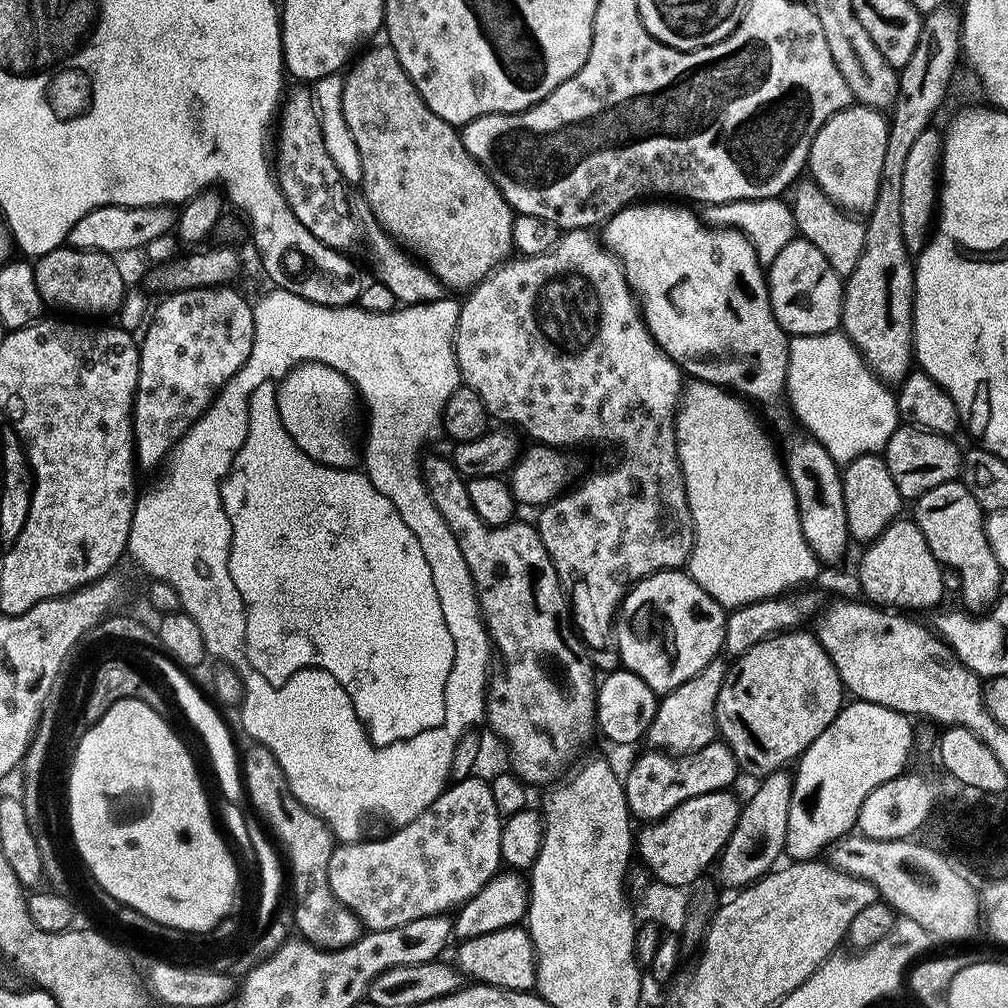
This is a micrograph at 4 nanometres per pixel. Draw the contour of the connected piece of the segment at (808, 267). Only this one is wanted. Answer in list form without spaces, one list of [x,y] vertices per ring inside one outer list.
[[[793,238],[786,246],[782,246],[782,254],[778,254],[778,258],[767,265],[766,279],[774,318],[789,337],[826,334],[840,328],[844,280],[833,270],[830,262],[822,258],[818,246],[814,246],[809,240]]]

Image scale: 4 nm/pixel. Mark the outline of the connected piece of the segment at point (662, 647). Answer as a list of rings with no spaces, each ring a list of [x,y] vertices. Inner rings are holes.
[[[684,570],[655,572],[644,580],[637,580],[620,603],[614,621],[614,648],[620,651],[620,660],[627,671],[638,674],[650,690],[663,694],[682,686],[694,674],[701,672],[712,660],[721,655],[724,648],[726,610],[694,578]]]

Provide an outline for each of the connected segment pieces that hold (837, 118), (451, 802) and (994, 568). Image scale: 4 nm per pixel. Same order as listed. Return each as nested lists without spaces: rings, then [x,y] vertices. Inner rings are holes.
[[[853,103],[852,107],[828,117],[818,130],[810,146],[806,168],[820,190],[844,211],[853,214],[871,212],[880,193],[889,125],[889,117],[881,109]]]
[[[479,774],[467,776],[465,780],[449,783],[444,793],[434,798],[434,802],[422,810],[414,822],[397,827],[393,836],[385,840],[364,838],[354,844],[341,843],[333,847],[328,867],[328,885],[369,931],[393,929],[421,916],[447,913],[477,893],[477,885],[481,883],[482,877],[476,872],[496,874],[501,871],[501,823],[501,814],[494,806],[491,783],[487,779],[483,780]]]
[[[954,479],[942,482],[942,486],[934,486],[934,490],[926,490],[926,494],[922,494],[914,502],[914,508],[916,525],[918,530],[922,530],[926,546],[930,546],[934,558],[945,569],[953,568],[960,575],[963,607],[973,614],[987,613],[1002,596],[1002,569],[998,566],[998,558],[994,558],[994,550],[990,550],[984,529],[986,513],[978,506],[974,494],[966,490],[963,482]]]

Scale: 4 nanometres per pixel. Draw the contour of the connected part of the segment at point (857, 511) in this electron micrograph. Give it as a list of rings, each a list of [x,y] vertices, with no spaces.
[[[867,452],[854,458],[842,468],[842,494],[846,498],[846,526],[853,541],[861,540],[867,546],[877,540],[884,530],[901,515],[902,498],[898,494],[898,486],[894,486],[894,478],[890,478],[890,470],[886,466],[883,455]]]

